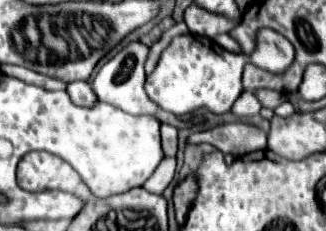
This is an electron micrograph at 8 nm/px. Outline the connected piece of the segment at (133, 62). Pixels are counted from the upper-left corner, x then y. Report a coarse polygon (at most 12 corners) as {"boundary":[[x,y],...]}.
{"boundary":[[131,43],[109,59],[91,87],[99,101],[131,115],[179,119],[147,97],[147,47]]}

